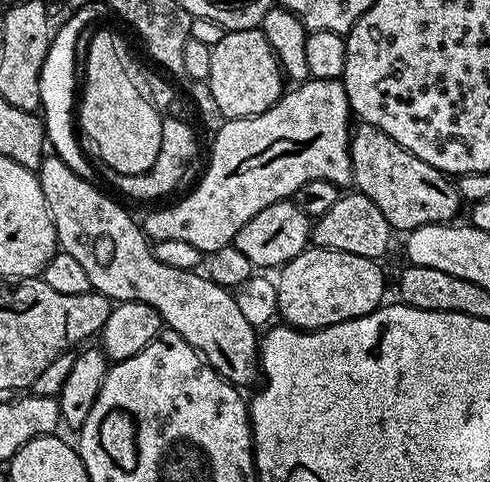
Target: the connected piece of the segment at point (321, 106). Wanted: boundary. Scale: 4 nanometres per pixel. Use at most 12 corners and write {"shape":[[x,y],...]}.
{"shape":[[309,77],[229,119],[149,240],[201,253],[306,181],[352,183],[343,82]]}

